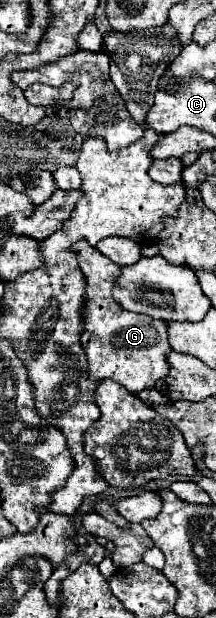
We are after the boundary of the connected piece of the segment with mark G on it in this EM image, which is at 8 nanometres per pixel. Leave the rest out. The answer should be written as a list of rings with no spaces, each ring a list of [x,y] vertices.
[[[87,241],[75,243],[73,249],[79,253],[79,265],[87,279],[87,303],[83,315],[85,329],[81,333],[81,345],[87,355],[89,377],[95,381],[113,379],[131,393],[153,389],[155,383],[167,377],[171,369],[167,363],[167,355],[171,353],[167,343],[167,321],[123,311],[123,307],[119,307],[113,297],[115,277],[119,277],[121,267],[91,247]]]

